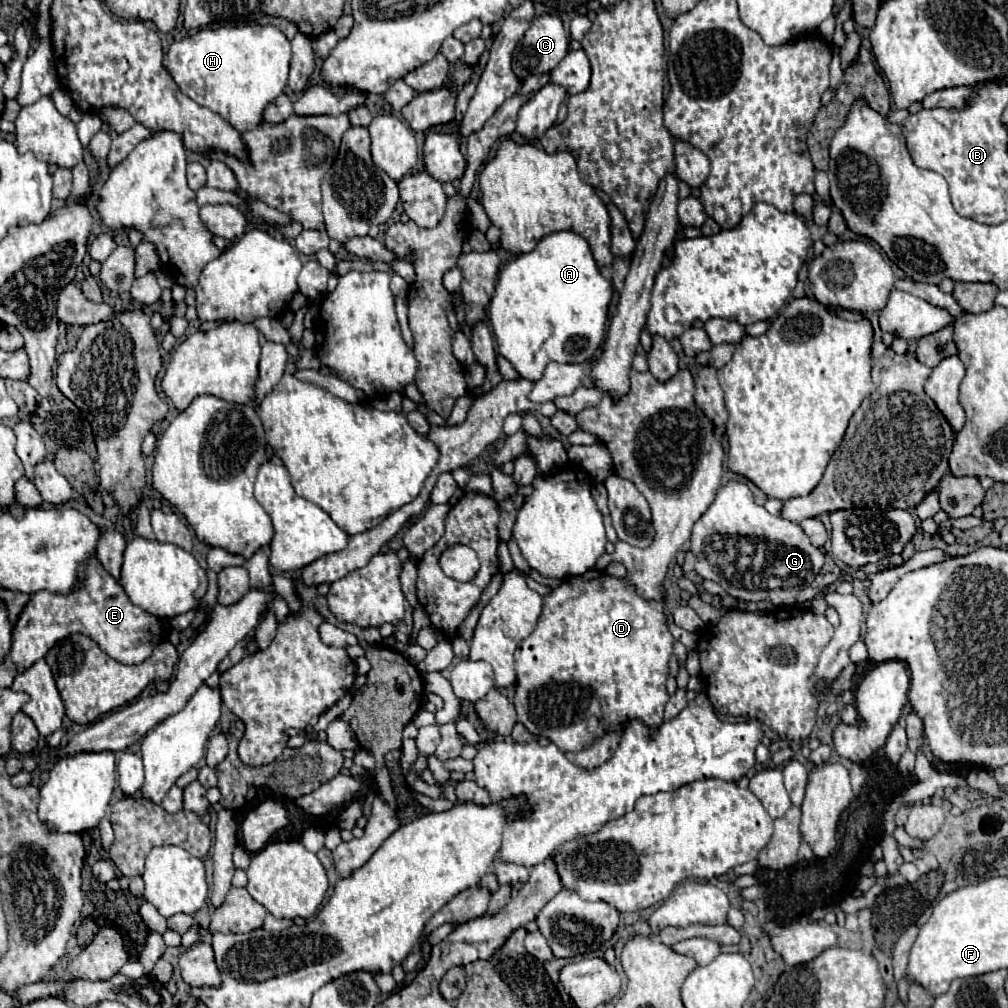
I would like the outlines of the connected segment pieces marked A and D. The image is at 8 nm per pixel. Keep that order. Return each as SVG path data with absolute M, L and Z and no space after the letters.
M572 231L550 233L534 251L518 255L500 271L488 307L498 353L530 381L538 381L550 361L590 361L608 327L610 299L612 283L600 275L588 243Z
M590 569L590 571L582 573L582 575L566 577L558 587L554 587L542 599L544 599L544 607L542 607L542 615L538 619L538 627L534 629L532 635L528 635L518 645L518 649L514 653L514 659L516 659L516 697L514 697L514 707L516 707L518 723L522 723L534 737L546 737L546 739L554 741L554 745L558 745L558 749L562 749L564 753L588 749L594 741L600 739L600 735L604 735L608 731L620 731L634 719L642 721L642 725L650 725L652 729L662 725L664 705L668 701L668 693L666 693L668 661L672 657L672 649L674 649L674 641L676 641L670 635L670 631L668 631L662 603L654 601L654 599L640 597L638 591L634 589L634 585L630 585L630 581L626 581L626 577L618 579L618 577L612 577L612 575L608 575L604 571L598 571L598 569Z

